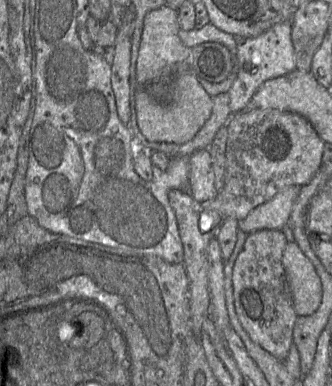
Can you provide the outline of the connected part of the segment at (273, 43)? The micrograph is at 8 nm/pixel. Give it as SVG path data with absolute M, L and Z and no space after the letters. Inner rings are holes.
M292 20L275 24L254 37L235 36L239 71L228 94L231 112L243 111L259 87L267 80L287 75L297 69L292 43Z

